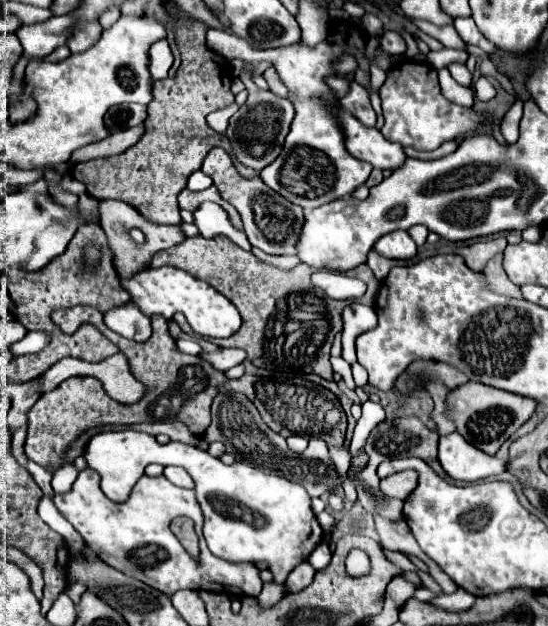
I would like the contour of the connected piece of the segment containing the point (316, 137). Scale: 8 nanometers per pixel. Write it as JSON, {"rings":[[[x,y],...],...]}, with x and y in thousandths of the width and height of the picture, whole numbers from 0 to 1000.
{"rings":[[[635,35],[613,38],[602,58],[588,70],[577,70],[573,77],[558,77],[558,70],[536,70],[500,80],[467,80],[456,70],[449,70],[449,64],[391,45],[380,48],[376,70],[412,73],[412,93],[420,96],[438,93],[460,105],[478,96],[493,99],[529,147],[526,160],[533,160],[540,185],[522,217],[515,246],[478,272],[485,297],[493,297],[500,307],[507,307],[533,326],[547,326],[551,332],[569,335],[595,323],[639,313],[653,297],[661,297],[672,288],[679,265],[635,246],[628,233],[628,211],[606,182],[609,179],[606,173],[613,169],[620,173],[620,163],[595,134],[599,121],[617,121],[609,99],[620,96],[628,86],[642,86],[653,99],[653,109],[675,115],[675,96],[668,89],[668,61],[650,42]]]}

